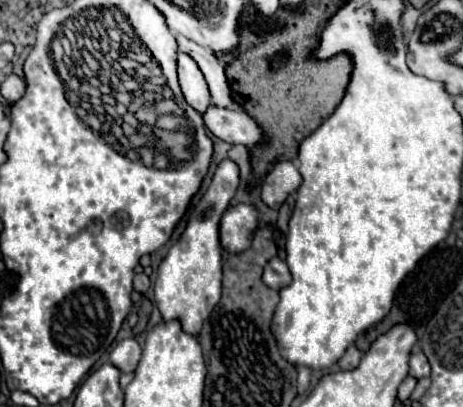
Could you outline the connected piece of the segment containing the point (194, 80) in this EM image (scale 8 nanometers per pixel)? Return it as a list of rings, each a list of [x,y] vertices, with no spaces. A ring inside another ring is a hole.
[[[179,53],[179,67],[177,69],[179,69],[179,85],[185,95],[185,101],[199,115],[203,115],[207,111],[207,107],[211,105],[211,97],[209,97],[209,89],[207,89],[201,69],[187,53]]]

